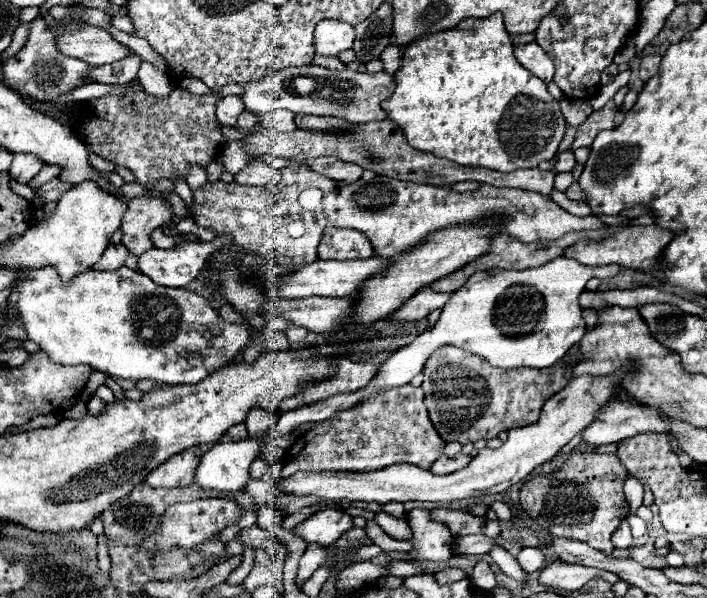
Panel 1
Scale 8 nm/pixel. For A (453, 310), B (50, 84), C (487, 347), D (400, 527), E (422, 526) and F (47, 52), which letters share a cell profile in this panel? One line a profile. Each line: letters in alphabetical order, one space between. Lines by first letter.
A C
B F
D
E

